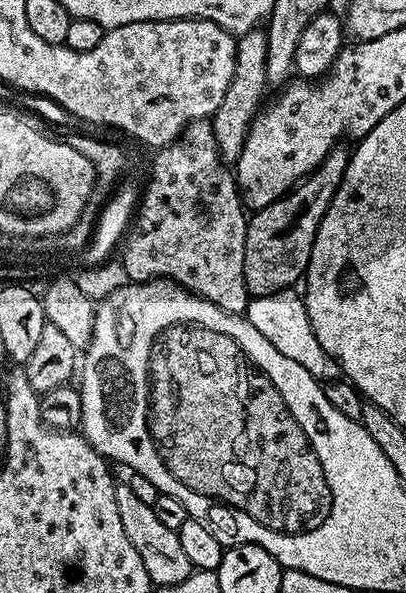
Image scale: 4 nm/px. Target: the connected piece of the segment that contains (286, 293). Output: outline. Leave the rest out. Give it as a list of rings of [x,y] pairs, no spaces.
[[[294,289],[273,292],[269,296],[251,298],[248,301],[245,317],[281,356],[289,356],[289,360],[294,360],[296,364],[301,364],[309,376],[320,380],[335,380],[340,377],[339,364],[334,362],[317,344],[317,336],[313,332],[313,324],[309,324],[309,312],[305,308],[302,297]]]

